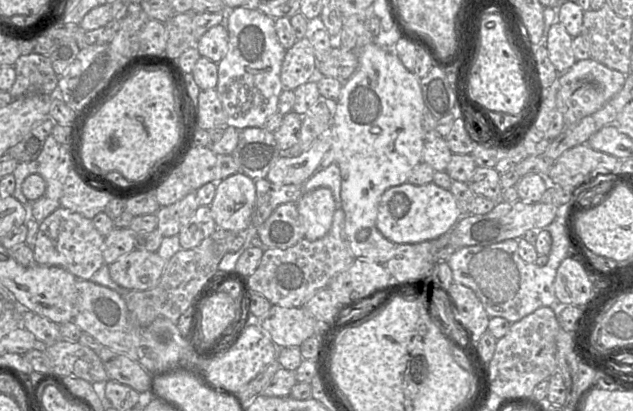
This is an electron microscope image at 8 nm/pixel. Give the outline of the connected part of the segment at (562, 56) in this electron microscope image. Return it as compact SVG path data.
M561 23L551 25L546 42L549 59L559 73L565 73L576 62L572 37Z

